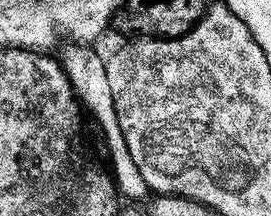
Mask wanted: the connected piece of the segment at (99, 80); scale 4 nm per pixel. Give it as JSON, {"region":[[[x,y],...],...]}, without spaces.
{"region":[[[67,42],[66,47],[60,56],[60,64],[69,77],[70,85],[74,89],[75,98],[92,113],[95,121],[102,129],[106,139],[108,153],[110,155],[110,173],[114,178],[115,188],[123,197],[130,199],[140,199],[150,188],[146,180],[140,175],[140,169],[136,166],[136,161],[132,159],[128,143],[124,140],[124,133],[120,128],[119,120],[116,116],[115,99],[112,98],[112,87],[109,86],[106,60],[102,55],[98,55],[93,46],[79,43]]]}

